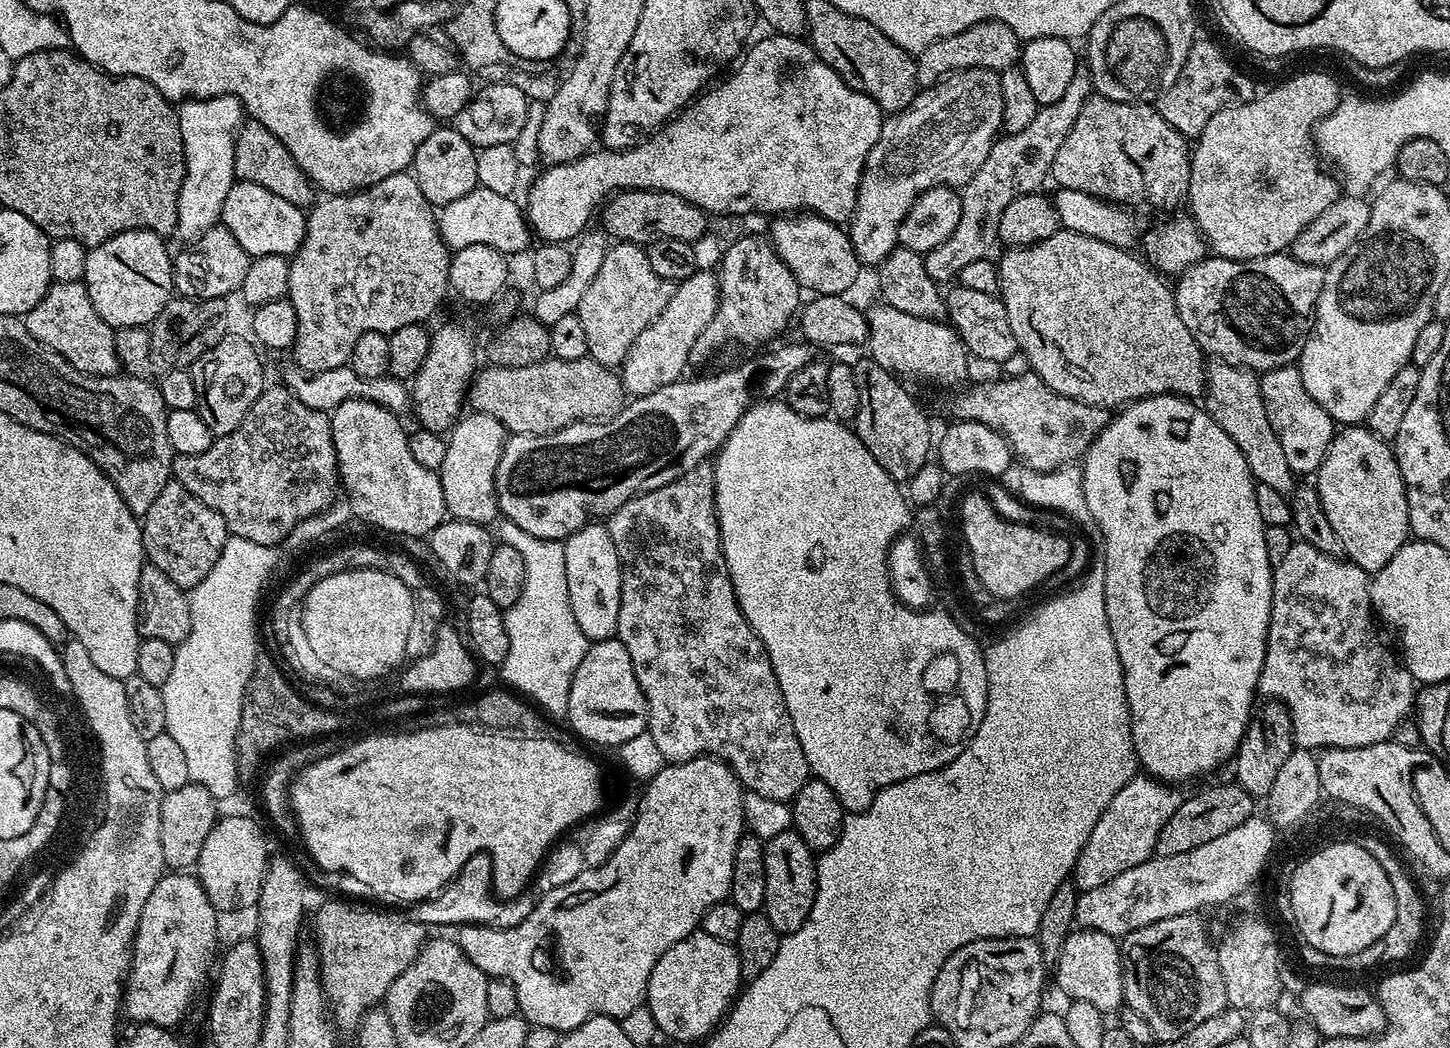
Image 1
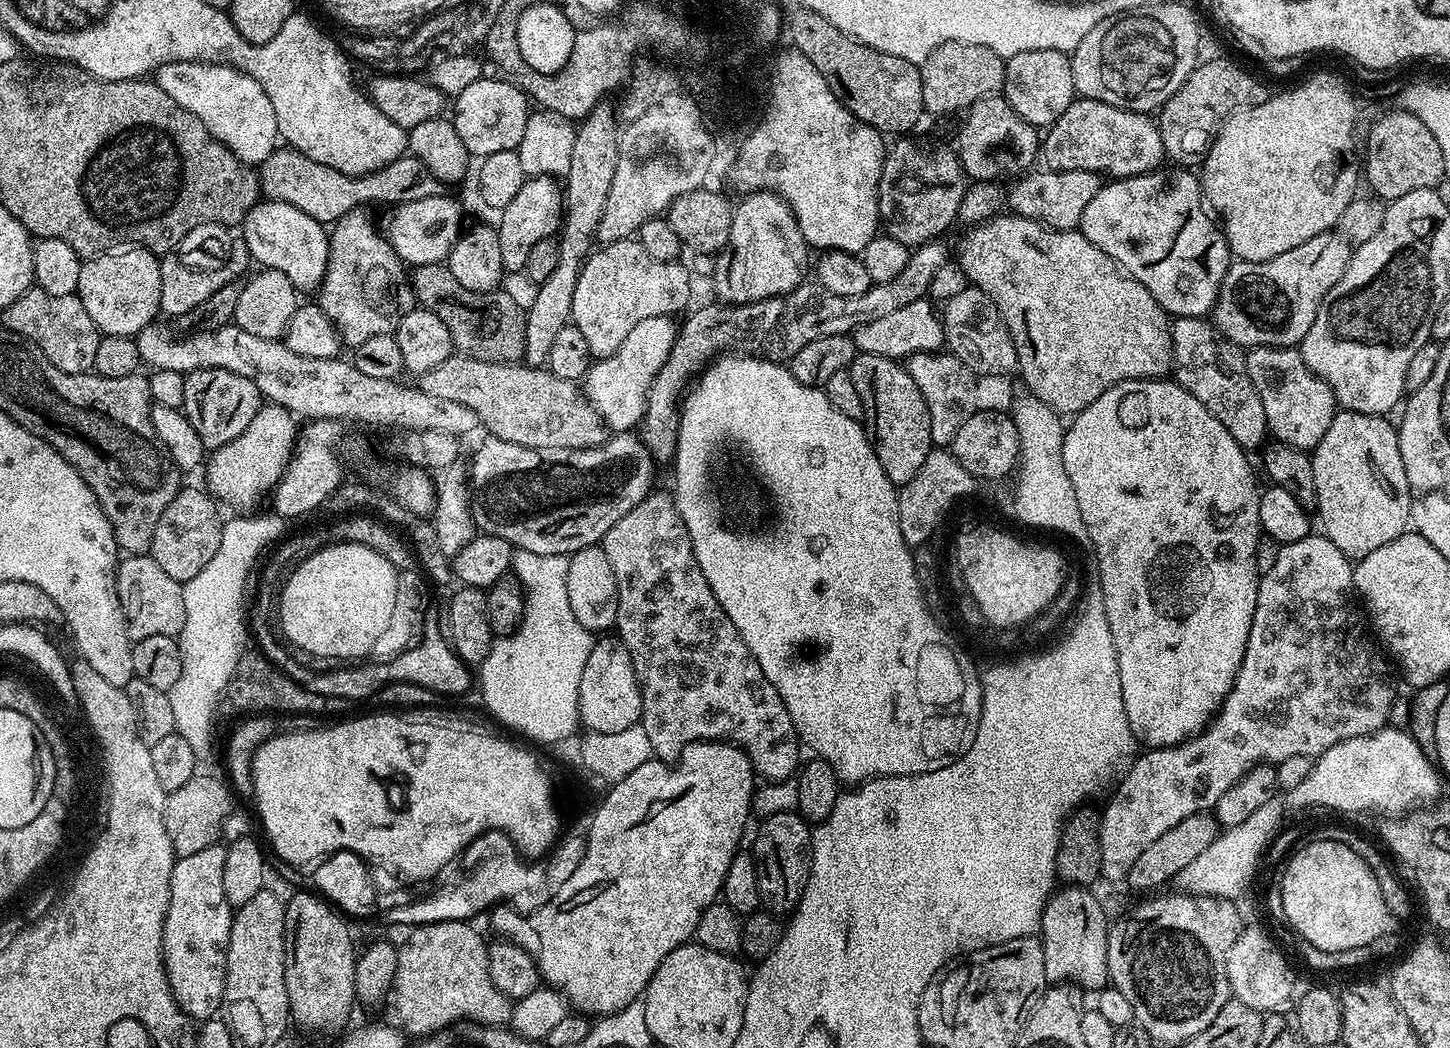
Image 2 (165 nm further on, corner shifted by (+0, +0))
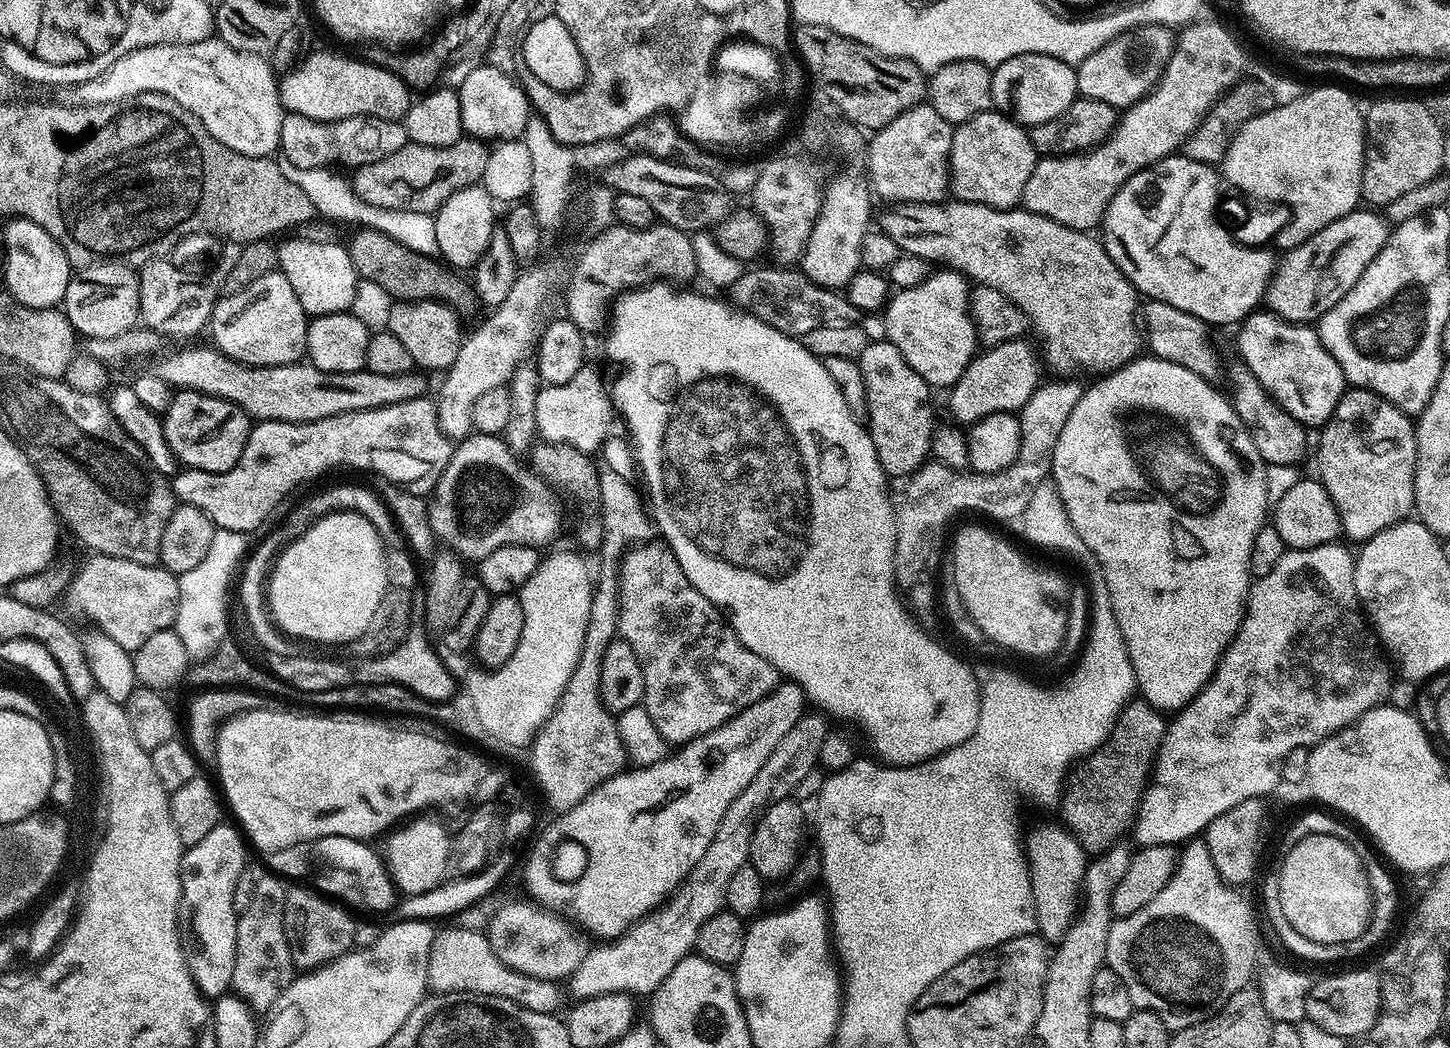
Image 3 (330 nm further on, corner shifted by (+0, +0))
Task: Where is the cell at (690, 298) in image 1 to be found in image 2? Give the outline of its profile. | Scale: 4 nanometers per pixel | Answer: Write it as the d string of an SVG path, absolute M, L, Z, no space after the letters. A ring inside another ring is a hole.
M659 316L638 322L614 354L597 359L588 369L586 395L613 433L627 433L643 421L650 386L666 358L670 358L670 350L676 341L678 324L674 321L672 316Z

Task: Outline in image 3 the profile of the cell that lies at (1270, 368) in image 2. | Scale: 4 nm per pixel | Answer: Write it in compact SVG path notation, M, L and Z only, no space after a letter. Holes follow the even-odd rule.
M1257 310L1242 321L1239 325L1240 333L1236 336L1236 348L1244 359L1243 367L1258 378L1258 382L1268 391L1286 410L1286 414L1293 416L1299 424L1305 426L1323 426L1334 414L1338 402L1344 397L1346 381L1344 372L1338 366L1338 362L1325 350L1320 341L1319 331L1315 327L1306 324L1291 324L1281 316L1276 316L1267 310Z

